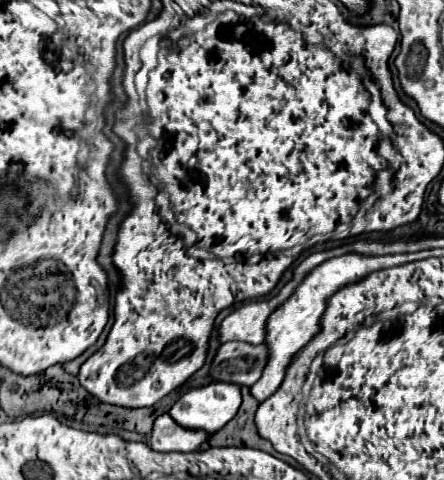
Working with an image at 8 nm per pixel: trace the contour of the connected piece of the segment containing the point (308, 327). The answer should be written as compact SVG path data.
M425 251L419 253L395 253L395 255L361 255L361 253L345 253L333 259L323 261L321 265L317 265L311 273L305 275L305 279L299 283L299 287L293 291L293 295L281 303L281 307L277 307L277 311L273 311L267 319L267 333L265 339L267 341L267 365L265 371L261 375L261 379L249 387L249 391L253 393L253 397L257 401L265 401L267 397L271 397L283 377L285 377L285 367L289 365L289 357L293 357L305 343L307 339L313 339L313 335L319 331L319 319L321 313L325 311L325 301L329 295L333 295L337 289L349 285L351 281L359 281L365 275L379 271L379 269L387 269L387 267L397 267L409 261L417 261L417 259L425 259Z

